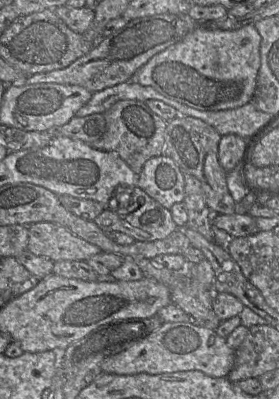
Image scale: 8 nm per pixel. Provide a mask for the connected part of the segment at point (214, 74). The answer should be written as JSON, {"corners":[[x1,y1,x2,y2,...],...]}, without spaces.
{"corners":[[254,24,237,30,198,25,181,41,152,57,131,81,150,86,193,109,221,111,239,108,254,96,261,66,260,46,261,36]]}

